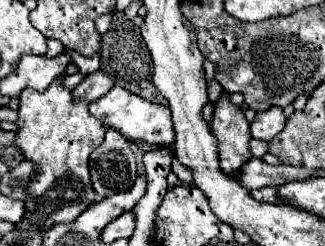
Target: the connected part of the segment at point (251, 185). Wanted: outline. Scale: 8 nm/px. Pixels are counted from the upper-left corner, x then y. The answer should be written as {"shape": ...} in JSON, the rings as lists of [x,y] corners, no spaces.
{"shape":[[[249,158],[247,164],[241,168],[241,174],[235,176],[245,190],[257,190],[263,186],[281,186],[291,180],[307,180],[309,170],[307,168],[295,168],[295,166],[271,166],[259,158]]]}

